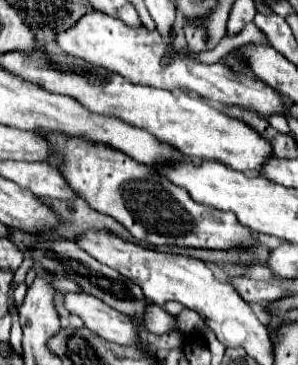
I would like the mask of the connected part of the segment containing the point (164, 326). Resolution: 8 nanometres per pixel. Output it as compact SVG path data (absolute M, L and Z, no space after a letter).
M151 305L149 311L145 313L143 327L145 327L145 331L149 331L149 333L165 335L165 333L177 329L177 319L175 319L173 315L169 315L169 313L165 311L165 307Z

